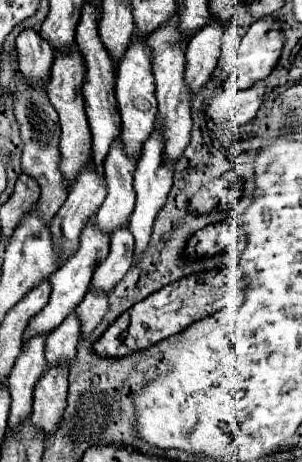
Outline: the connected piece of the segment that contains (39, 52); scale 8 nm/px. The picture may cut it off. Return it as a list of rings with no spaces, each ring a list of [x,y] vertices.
[[[33,29],[21,31],[17,37],[17,63],[19,73],[27,77],[27,81],[47,81],[51,73],[51,45]]]

